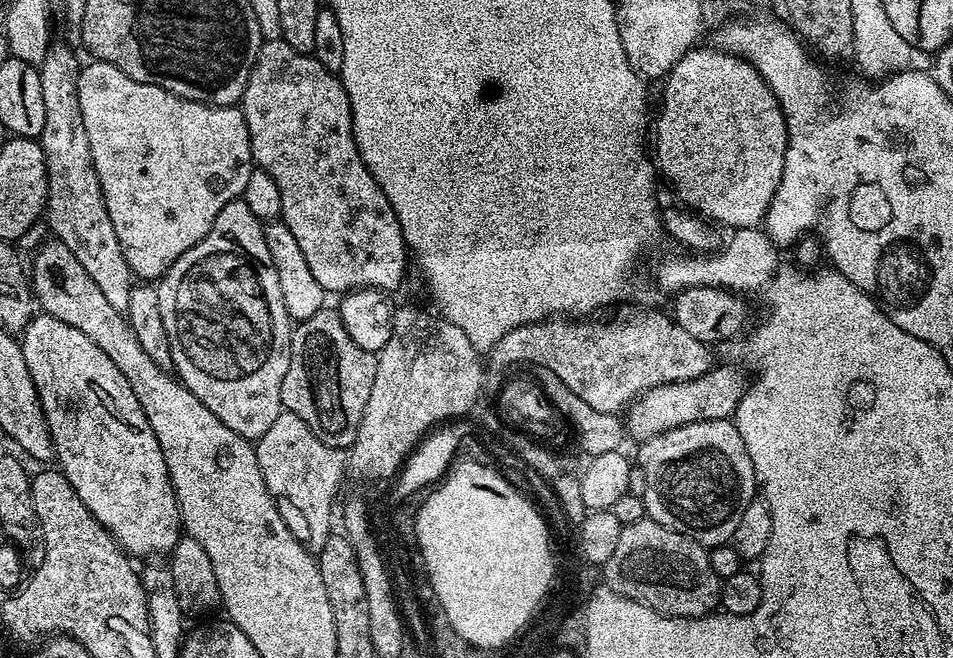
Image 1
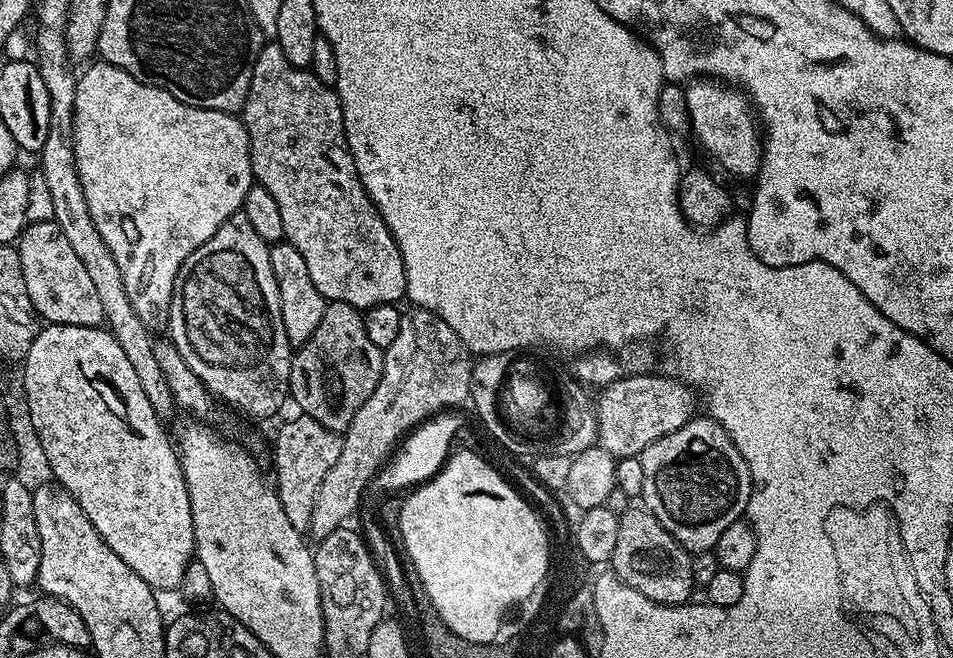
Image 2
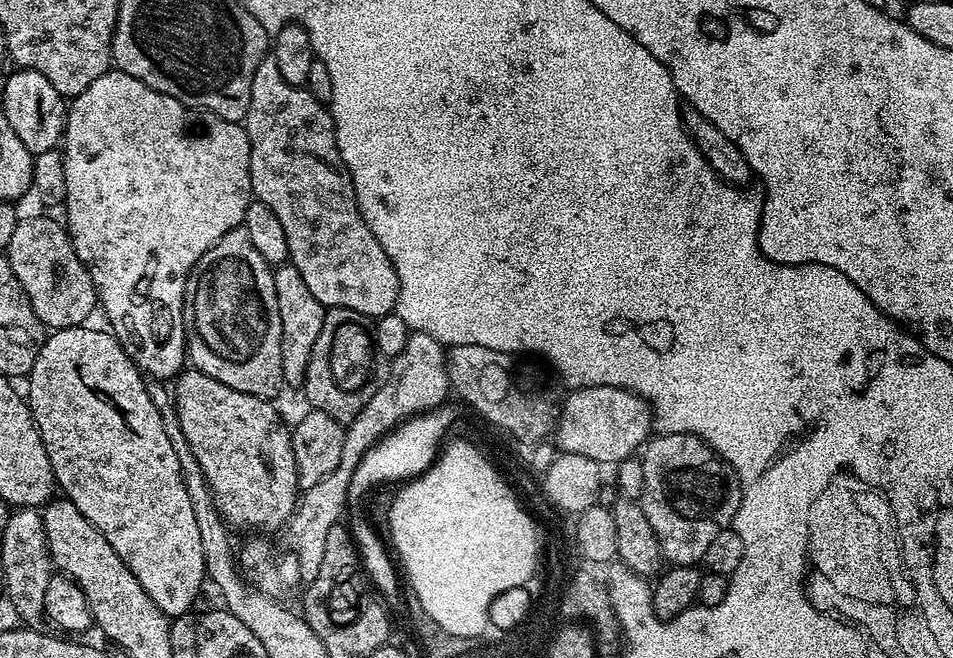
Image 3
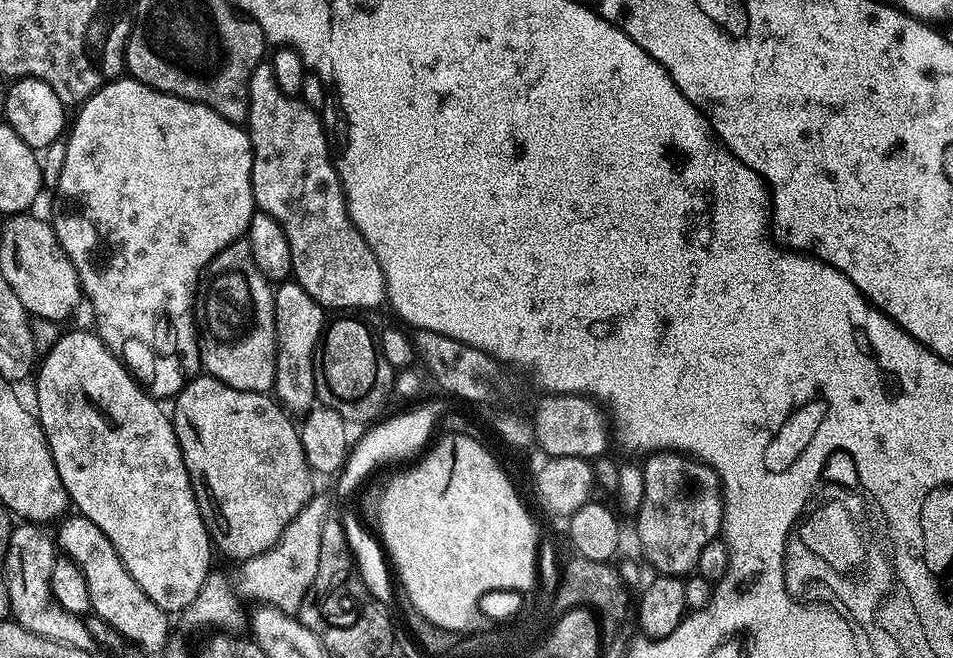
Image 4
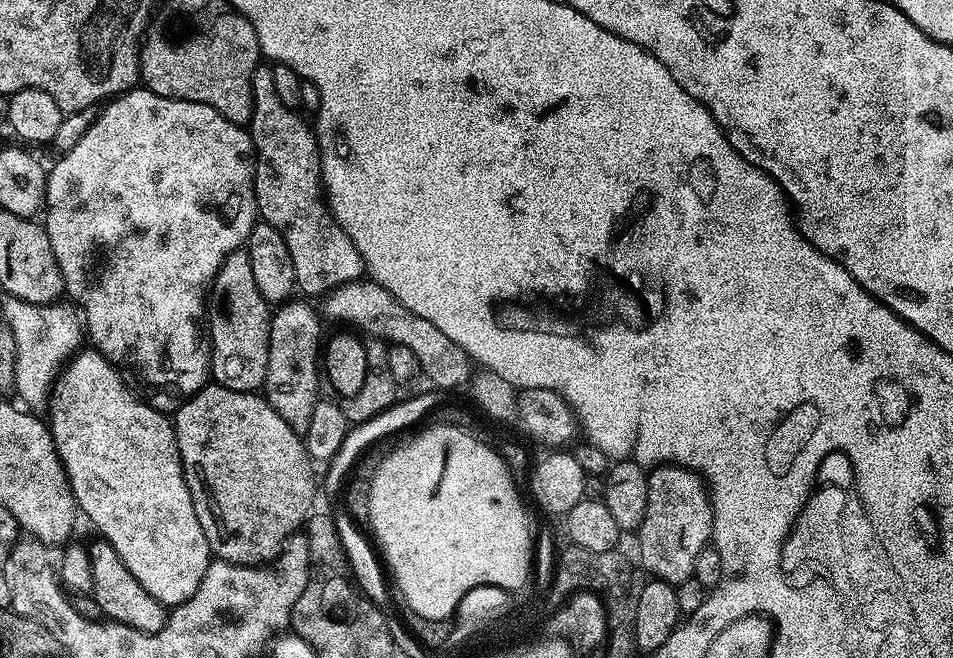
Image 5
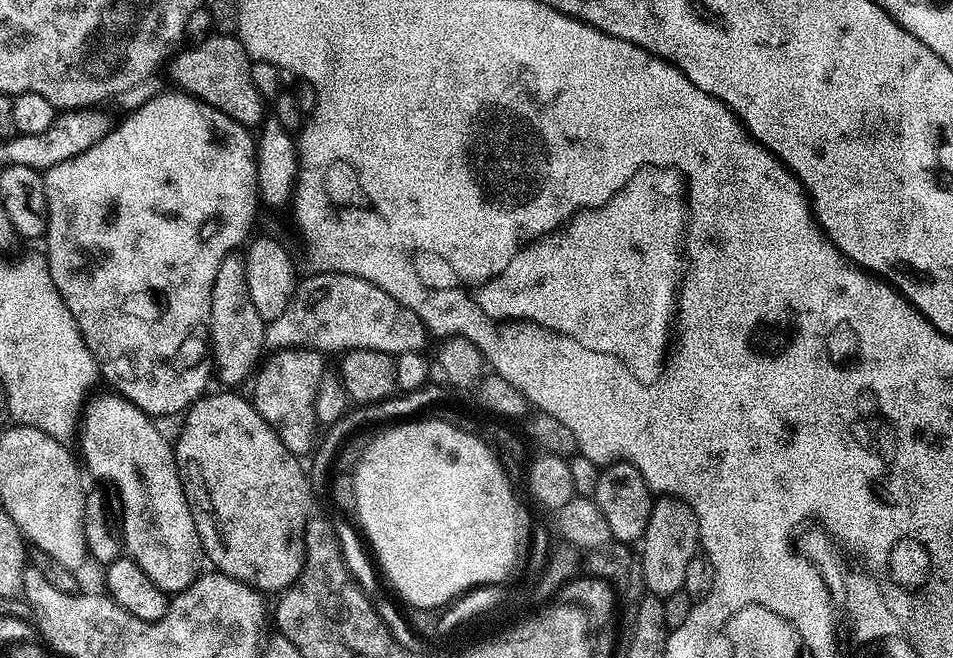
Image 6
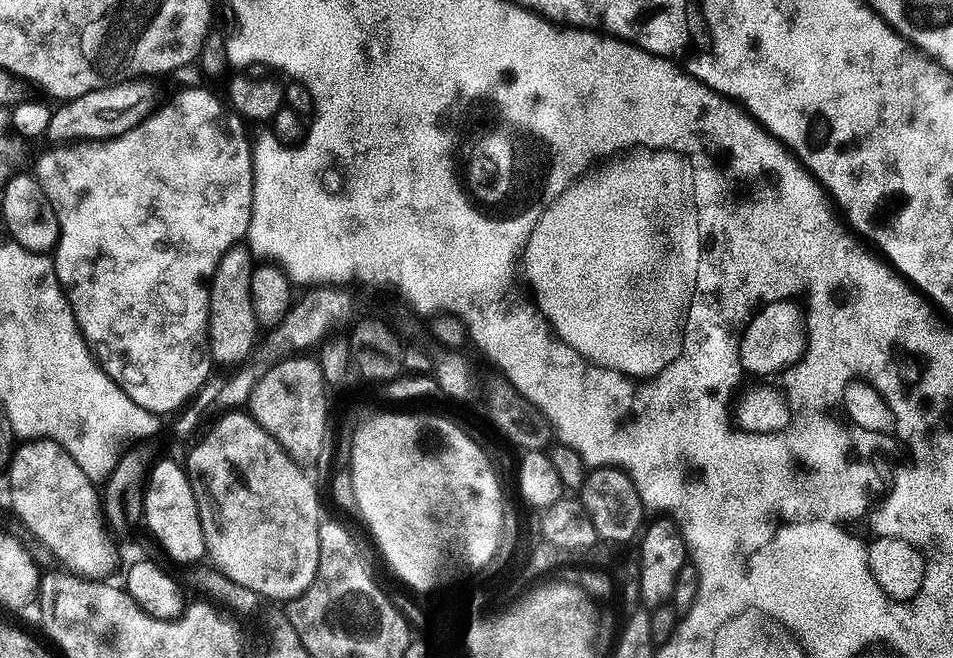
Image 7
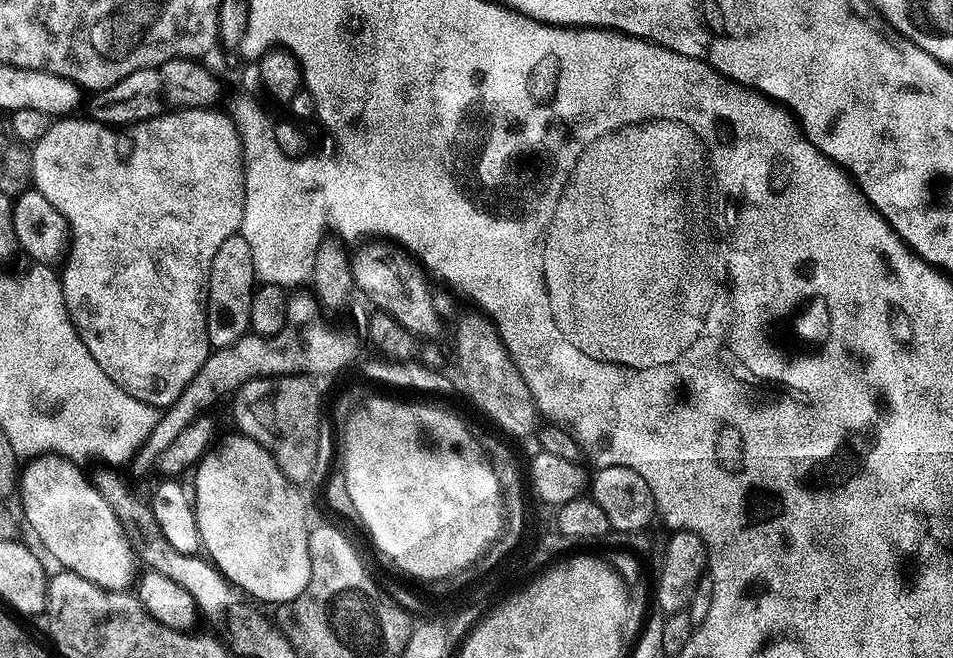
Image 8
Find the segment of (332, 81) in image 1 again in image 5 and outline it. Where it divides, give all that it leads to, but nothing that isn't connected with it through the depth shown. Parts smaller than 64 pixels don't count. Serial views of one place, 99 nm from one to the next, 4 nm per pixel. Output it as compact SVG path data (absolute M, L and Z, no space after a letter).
M256 67L252 75L252 123L250 125L254 153L252 181L256 195L256 211L263 223L274 226L274 230L282 234L282 242L286 242L286 250L290 250L290 262L294 262L294 274L299 291L322 296L338 285L361 279L365 271L358 250L328 211L328 205L322 195L320 147L316 144L313 125L309 121L307 124L303 118L305 119L297 109L282 106L282 98L278 98L274 90L271 67Z

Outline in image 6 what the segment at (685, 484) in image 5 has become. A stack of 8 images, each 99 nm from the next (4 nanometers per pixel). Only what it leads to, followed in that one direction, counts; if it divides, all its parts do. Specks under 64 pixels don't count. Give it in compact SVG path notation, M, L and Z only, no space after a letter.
M657 503L650 514L650 522L644 531L642 547L644 553L639 553L638 559L644 571L644 582L649 593L661 598L667 598L681 591L686 578L686 566L698 554L698 533L700 527L696 521L694 510L687 506L667 508Z

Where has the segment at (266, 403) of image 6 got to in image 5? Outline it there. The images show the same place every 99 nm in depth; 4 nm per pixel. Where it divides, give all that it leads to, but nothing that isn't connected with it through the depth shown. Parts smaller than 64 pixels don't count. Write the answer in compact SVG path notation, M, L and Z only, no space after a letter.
M285 302L272 312L272 325L270 326L270 342L268 343L268 365L266 366L266 378L262 395L278 414L286 421L290 430L304 433L310 426L310 417L314 414L314 406L318 399L316 391L322 388L322 372L318 367L318 361L322 356L322 336L320 340L321 317L306 304L292 304Z

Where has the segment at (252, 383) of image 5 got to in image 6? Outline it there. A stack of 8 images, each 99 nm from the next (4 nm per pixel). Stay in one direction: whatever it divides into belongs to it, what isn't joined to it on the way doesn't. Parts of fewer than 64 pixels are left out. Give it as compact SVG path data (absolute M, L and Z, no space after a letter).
M243 255L227 256L222 266L218 266L218 275L214 277L208 323L210 360L215 365L215 379L217 376L224 383L221 385L236 386L232 384L240 384L248 375L248 379L253 375L254 369L261 363L266 352L265 327L266 321L258 314L254 302L250 299L250 290L246 286L246 266Z

